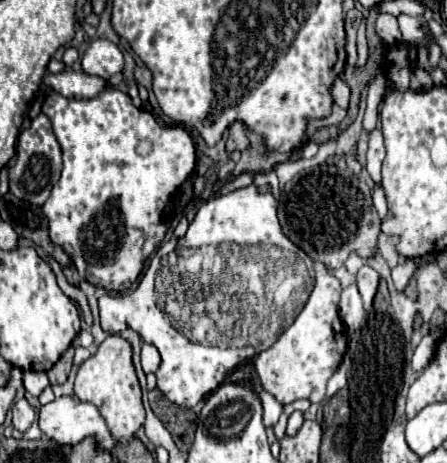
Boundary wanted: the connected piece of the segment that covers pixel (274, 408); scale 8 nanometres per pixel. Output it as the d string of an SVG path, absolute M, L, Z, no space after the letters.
M254 385L260 399L262 399L262 407L264 407L264 425L266 427L274 427L278 423L278 417L282 415L282 405L264 389L260 389L260 385Z

